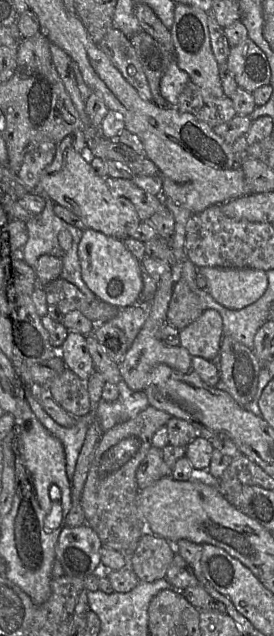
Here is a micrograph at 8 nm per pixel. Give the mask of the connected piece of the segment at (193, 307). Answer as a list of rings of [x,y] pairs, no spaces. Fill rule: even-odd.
[[[180,278],[174,285],[166,322],[182,330],[196,321],[203,311],[198,295]]]

